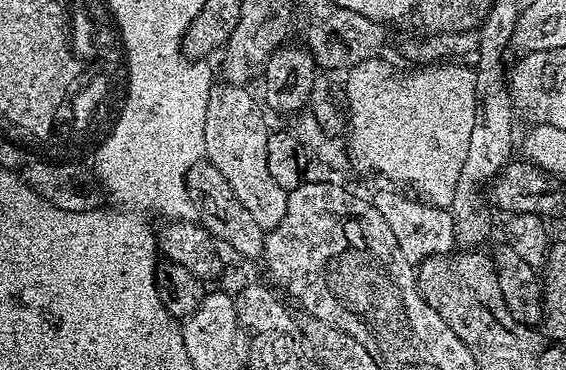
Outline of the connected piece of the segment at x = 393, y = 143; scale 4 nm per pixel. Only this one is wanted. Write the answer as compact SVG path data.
M378 56L357 63L346 70L347 121L351 124L349 153L359 165L388 177L391 181L412 181L423 188L424 202L446 209L454 197L458 175L465 164L469 139L472 138L475 109L478 99L475 94L475 72L465 63L432 63L416 68L416 73L395 73L395 69Z

